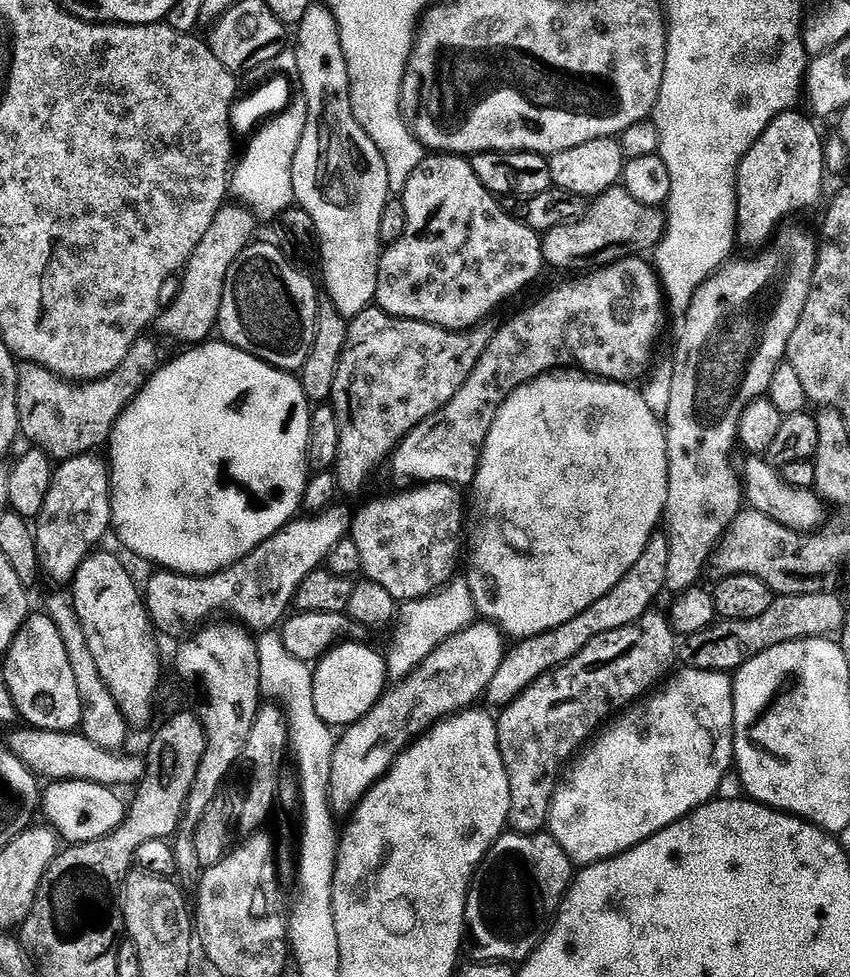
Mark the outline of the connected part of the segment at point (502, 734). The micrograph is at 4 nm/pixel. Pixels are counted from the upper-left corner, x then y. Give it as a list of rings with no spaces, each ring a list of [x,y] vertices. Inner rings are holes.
[[[649,610],[630,626],[603,632],[601,636],[591,640],[581,652],[574,654],[574,658],[557,665],[556,668],[551,668],[548,672],[541,673],[501,711],[504,713],[499,713],[496,729],[502,762],[510,778],[508,823],[513,833],[536,834],[539,828],[543,829],[547,825],[548,806],[552,803],[552,794],[558,783],[557,777],[554,778],[552,775],[556,772],[556,763],[559,762],[560,756],[566,755],[571,748],[579,749],[613,713],[627,709],[641,698],[647,697],[673,671],[672,663],[675,665],[678,660],[676,655],[678,637],[672,631],[669,617],[656,611]]]

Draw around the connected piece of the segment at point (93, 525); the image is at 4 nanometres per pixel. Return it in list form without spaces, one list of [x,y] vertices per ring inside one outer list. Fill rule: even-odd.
[[[100,454],[59,461],[52,473],[46,502],[42,502],[40,515],[34,520],[39,567],[60,584],[71,581],[80,563],[112,528],[112,477],[105,457],[96,455]]]

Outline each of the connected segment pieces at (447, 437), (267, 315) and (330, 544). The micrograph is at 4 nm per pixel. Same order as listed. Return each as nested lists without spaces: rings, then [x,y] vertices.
[[[617,259],[605,268],[582,277],[569,288],[552,288],[541,300],[534,301],[529,308],[510,317],[501,328],[497,327],[482,358],[474,366],[470,378],[466,378],[458,394],[454,394],[454,398],[450,398],[450,402],[446,402],[446,406],[438,409],[433,416],[428,416],[418,426],[405,432],[404,439],[396,445],[390,456],[393,470],[402,479],[419,482],[421,485],[471,485],[476,464],[480,460],[480,450],[484,447],[484,439],[488,437],[496,411],[504,405],[506,397],[521,384],[553,370],[571,369],[568,368],[571,364],[580,364],[581,373],[591,374],[596,378],[613,380],[620,376],[620,372],[624,372],[624,360],[628,360],[628,356],[624,356],[624,328],[616,324],[616,312],[624,308],[624,272],[620,272],[620,268],[624,268],[624,263]]]
[[[254,242],[244,248],[242,254],[230,262],[230,270],[226,270],[218,332],[224,335],[221,336],[223,343],[233,344],[235,348],[241,348],[259,360],[265,360],[283,372],[299,373],[314,346],[314,336],[306,336],[298,302],[286,300],[286,296],[294,298],[294,294],[284,278],[280,253],[282,252],[282,258],[290,258],[289,253],[272,242],[270,250],[266,250],[268,254],[262,256],[248,254],[248,248],[254,250]]]
[[[329,506],[323,512],[304,514],[290,521],[286,527],[277,530],[273,536],[266,538],[266,542],[259,544],[250,554],[241,556],[239,562],[222,572],[213,572],[210,576],[183,576],[181,572],[153,571],[156,573],[149,578],[148,585],[143,585],[142,588],[144,607],[148,609],[148,618],[152,621],[153,629],[157,633],[165,632],[168,636],[183,637],[184,624],[203,625],[211,621],[208,619],[215,612],[229,612],[233,621],[256,634],[275,629],[289,615],[302,578],[321,567],[339,540],[349,535],[352,516],[336,507]]]

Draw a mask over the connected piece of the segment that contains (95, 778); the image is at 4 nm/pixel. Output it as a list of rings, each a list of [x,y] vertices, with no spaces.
[[[31,726],[23,730],[25,732],[13,734],[10,751],[37,777],[49,776],[47,779],[52,782],[85,780],[91,784],[105,784],[113,790],[124,790],[127,784],[139,785],[144,776],[145,761],[141,757],[139,760],[136,756],[123,756],[123,751],[98,746],[79,731],[51,732]]]

